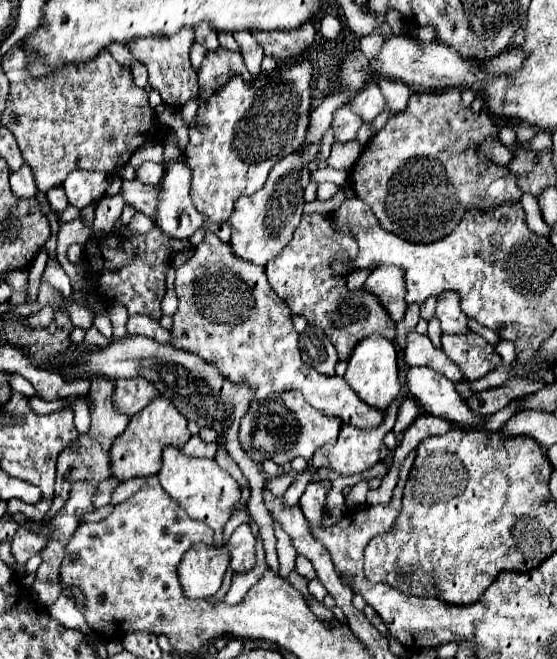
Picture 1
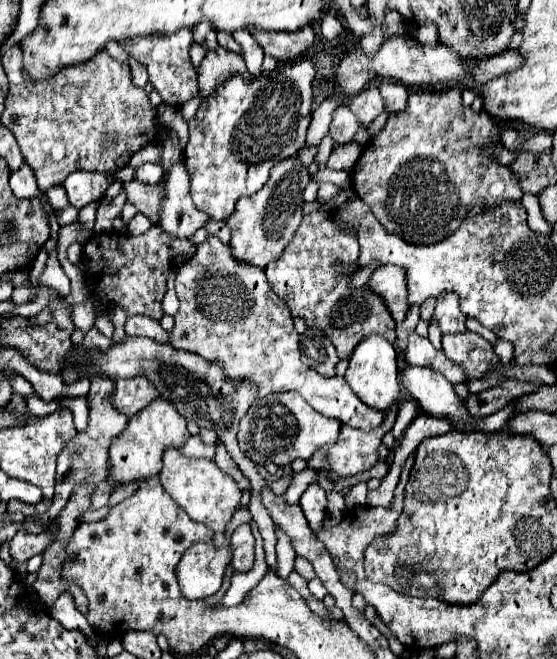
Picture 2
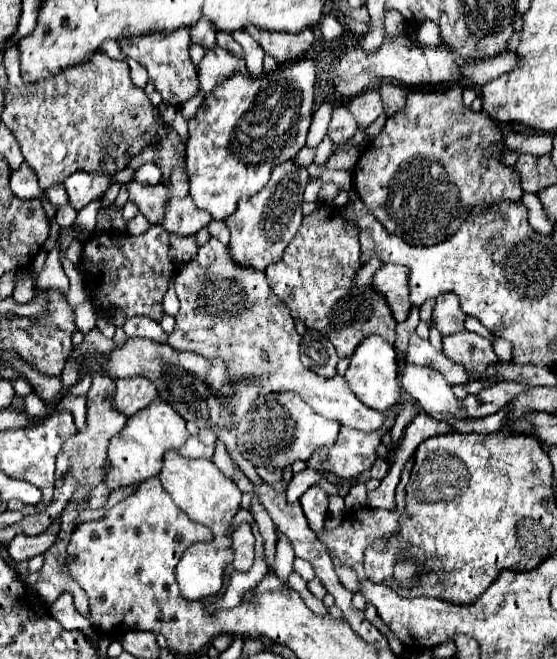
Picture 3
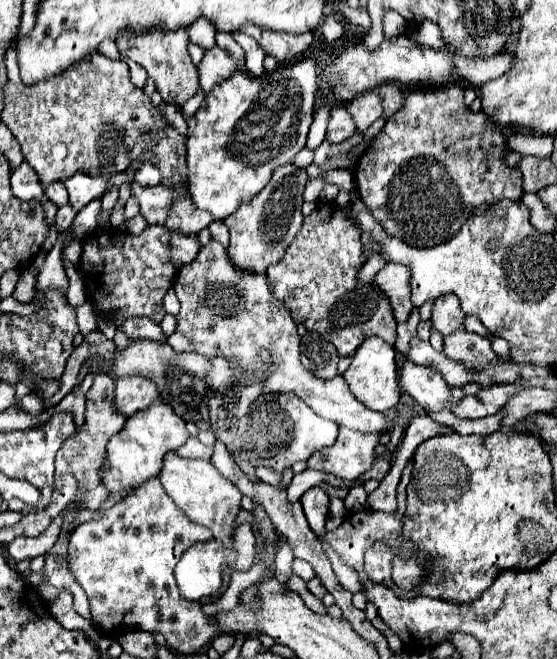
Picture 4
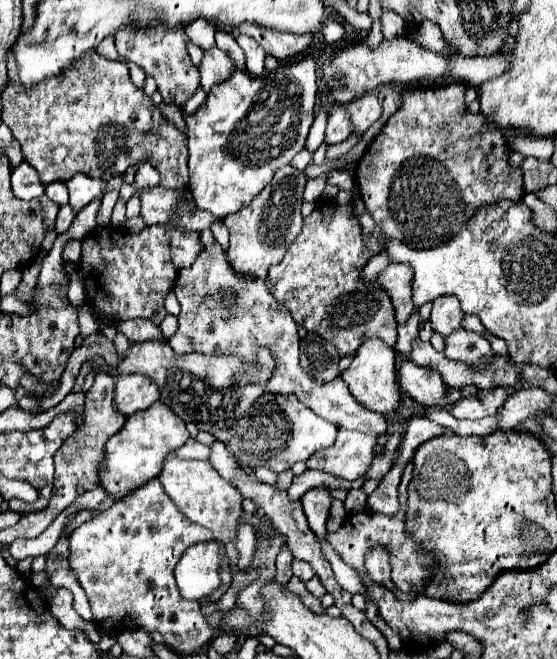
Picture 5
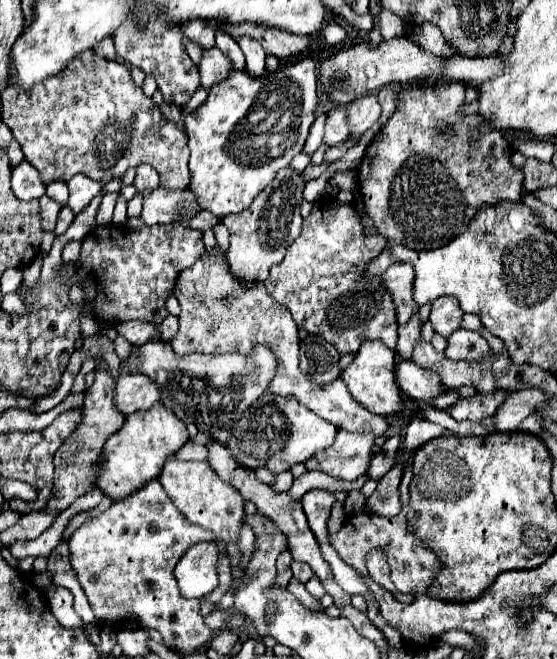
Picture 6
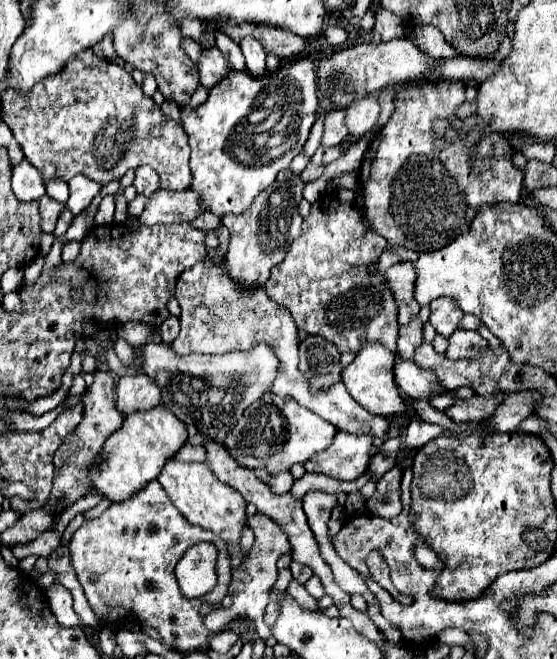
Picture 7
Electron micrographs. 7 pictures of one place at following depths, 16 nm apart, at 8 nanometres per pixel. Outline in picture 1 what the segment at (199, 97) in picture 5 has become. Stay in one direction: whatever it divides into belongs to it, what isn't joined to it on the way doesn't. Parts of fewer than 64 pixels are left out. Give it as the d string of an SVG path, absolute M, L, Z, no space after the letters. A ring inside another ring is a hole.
M199 97L187 102L182 106L181 114L186 124L190 124L194 120L197 109L199 108Z

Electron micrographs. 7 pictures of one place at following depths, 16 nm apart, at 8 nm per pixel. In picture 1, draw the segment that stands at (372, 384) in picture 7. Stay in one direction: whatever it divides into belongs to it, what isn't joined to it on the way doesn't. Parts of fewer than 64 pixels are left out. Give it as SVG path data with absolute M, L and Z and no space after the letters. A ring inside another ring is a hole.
M368 336L366 340L362 340L350 360L348 360L348 370L344 374L346 382L350 384L350 388L360 396L360 400L364 400L366 404L374 406L372 402L380 400L380 404L376 404L374 408L378 410L386 410L382 408L384 404L392 404L396 398L398 398L398 392L400 392L400 382L398 382L398 364L396 364L396 350L394 350L394 344L382 336Z

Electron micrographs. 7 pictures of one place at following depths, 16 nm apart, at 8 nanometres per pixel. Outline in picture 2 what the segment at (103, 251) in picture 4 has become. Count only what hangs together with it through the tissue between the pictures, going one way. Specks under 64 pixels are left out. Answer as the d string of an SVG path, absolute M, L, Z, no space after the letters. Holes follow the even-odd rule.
M152 226L146 234L128 236L128 234L92 234L84 244L84 258L82 270L92 298L102 306L120 306L126 310L128 316L150 316L152 320L160 320L162 312L162 298L166 294L168 272L174 268L178 258L190 260L196 252L196 244L192 238L176 240L176 236L168 236L160 232L160 226Z

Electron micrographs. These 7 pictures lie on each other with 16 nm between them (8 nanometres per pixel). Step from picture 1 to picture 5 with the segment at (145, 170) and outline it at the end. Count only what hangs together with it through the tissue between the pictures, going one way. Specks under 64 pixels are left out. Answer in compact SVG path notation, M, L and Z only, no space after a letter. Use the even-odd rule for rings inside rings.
M140 164L136 170L134 186L140 190L150 190L156 188L158 184L160 184L160 174L156 172L156 168L150 168L150 164Z

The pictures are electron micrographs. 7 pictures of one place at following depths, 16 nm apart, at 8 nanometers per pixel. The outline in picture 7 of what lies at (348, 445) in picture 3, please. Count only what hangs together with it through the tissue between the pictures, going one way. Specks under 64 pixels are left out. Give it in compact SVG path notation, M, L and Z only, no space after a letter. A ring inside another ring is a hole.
M338 430L334 442L324 452L312 456L304 468L306 472L324 474L336 480L356 480L370 464L370 446L372 436L356 436Z

